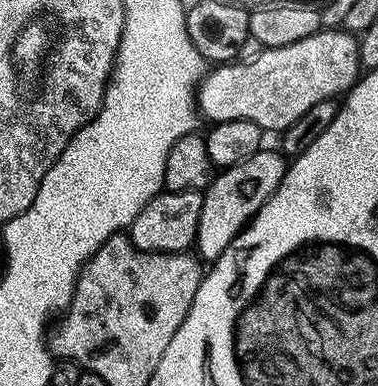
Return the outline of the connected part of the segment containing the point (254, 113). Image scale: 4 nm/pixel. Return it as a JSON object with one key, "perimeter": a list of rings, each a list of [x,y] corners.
{"perimeter":[[[341,27],[321,28],[300,43],[262,49],[251,61],[241,61],[219,64],[203,76],[196,90],[199,114],[210,123],[248,119],[263,131],[284,131],[316,103],[345,94],[360,76],[362,54],[355,34]]]}

